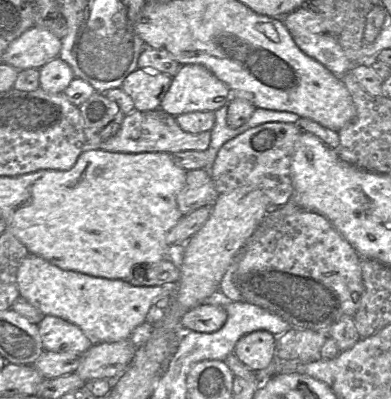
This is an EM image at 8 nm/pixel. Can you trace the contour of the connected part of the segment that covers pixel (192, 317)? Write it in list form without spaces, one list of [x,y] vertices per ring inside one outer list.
[[[203,303],[191,310],[189,310],[181,319],[181,327],[183,329],[182,335],[184,331],[195,331],[195,332],[202,332],[202,333],[213,333],[218,331],[223,327],[227,320],[227,312],[225,308],[220,305],[219,303]]]

